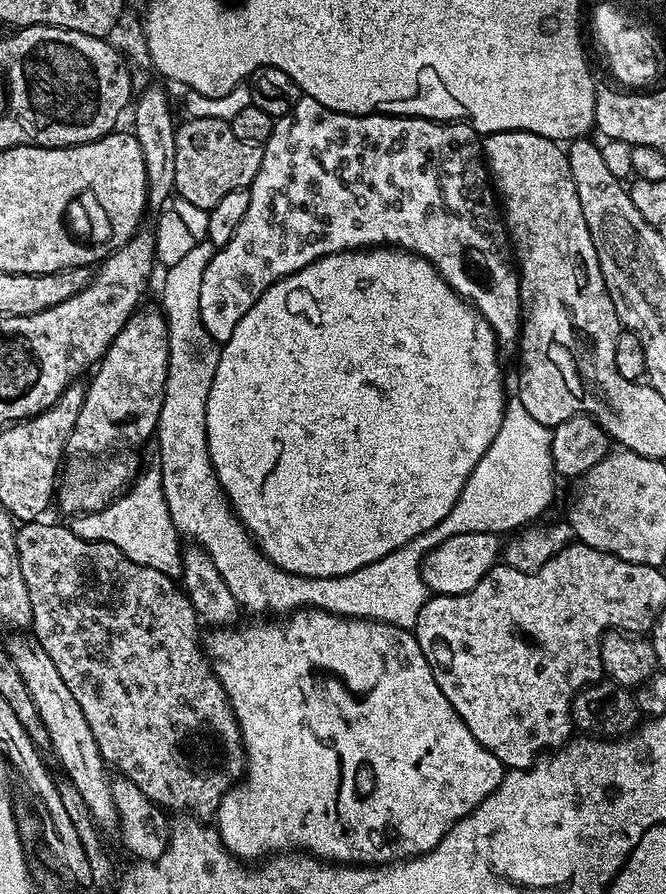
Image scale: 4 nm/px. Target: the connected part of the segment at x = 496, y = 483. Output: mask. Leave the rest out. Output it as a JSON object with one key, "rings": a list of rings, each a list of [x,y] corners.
{"rings":[[[202,240],[196,243],[192,249],[183,256],[179,262],[174,262],[174,266],[170,266],[163,273],[164,281],[160,284],[160,301],[159,307],[164,313],[164,320],[168,323],[168,381],[164,387],[164,401],[162,402],[162,410],[160,411],[160,420],[156,423],[156,431],[154,433],[155,443],[160,443],[160,461],[158,467],[160,469],[160,478],[162,480],[162,490],[166,498],[166,506],[170,510],[170,518],[177,532],[181,537],[188,536],[193,545],[203,548],[205,554],[210,558],[210,562],[214,562],[214,566],[218,566],[218,574],[222,574],[222,578],[226,582],[226,586],[230,586],[230,594],[233,601],[238,605],[241,604],[248,612],[273,612],[271,615],[276,618],[283,618],[291,613],[298,611],[300,608],[320,608],[324,612],[329,612],[335,616],[350,616],[353,620],[377,620],[378,622],[386,622],[393,624],[399,628],[415,629],[416,623],[422,620],[420,611],[422,606],[428,600],[430,595],[426,582],[422,578],[422,570],[420,567],[424,564],[424,556],[431,548],[438,546],[442,542],[446,542],[446,538],[454,538],[454,534],[470,534],[471,532],[495,532],[497,534],[505,534],[511,528],[523,529],[525,526],[531,525],[548,507],[552,504],[552,495],[556,492],[556,480],[558,481],[558,473],[552,467],[552,428],[547,424],[536,421],[530,418],[530,414],[526,414],[526,406],[522,406],[522,402],[518,398],[512,398],[504,405],[504,417],[502,418],[502,426],[498,426],[498,434],[494,434],[494,442],[490,442],[490,446],[486,450],[486,454],[482,454],[482,458],[478,462],[478,466],[474,466],[474,470],[470,474],[470,478],[466,482],[466,486],[462,486],[462,494],[458,494],[458,502],[454,502],[454,510],[450,510],[450,514],[446,514],[446,518],[442,522],[438,522],[436,528],[426,530],[426,534],[418,534],[418,538],[414,538],[410,542],[406,542],[398,550],[394,550],[390,554],[386,554],[382,558],[378,558],[378,562],[371,563],[370,566],[362,566],[358,570],[354,570],[350,574],[342,574],[336,578],[310,578],[309,576],[299,576],[298,574],[290,574],[286,570],[282,570],[278,566],[274,566],[274,562],[270,562],[264,557],[263,552],[256,546],[255,540],[249,536],[240,519],[236,517],[232,511],[232,506],[228,502],[227,496],[220,488],[220,483],[216,477],[216,472],[212,468],[210,462],[210,454],[208,453],[208,439],[206,438],[206,402],[210,394],[210,386],[214,382],[214,370],[220,361],[220,348],[217,341],[213,340],[208,335],[208,331],[204,329],[204,324],[200,320],[200,291],[202,290],[202,274],[206,274],[206,266],[210,266],[210,258],[214,258],[216,247],[209,240]]]}

